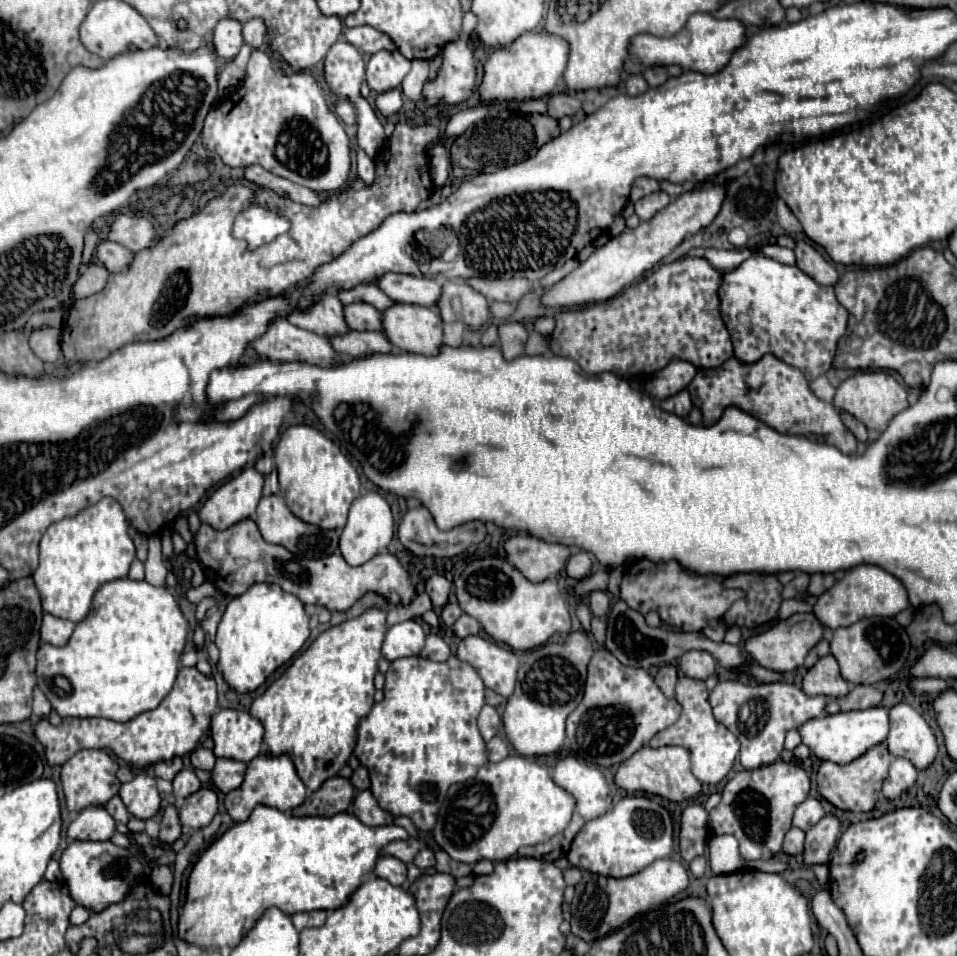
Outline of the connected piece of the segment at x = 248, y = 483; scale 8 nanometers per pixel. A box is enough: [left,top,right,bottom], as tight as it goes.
[199,468,263,530]

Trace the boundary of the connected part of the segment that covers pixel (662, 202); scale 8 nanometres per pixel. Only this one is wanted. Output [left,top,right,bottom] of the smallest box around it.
[635,192,671,222]

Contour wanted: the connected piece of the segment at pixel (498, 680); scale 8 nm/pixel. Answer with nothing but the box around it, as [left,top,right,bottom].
[457,636,519,698]

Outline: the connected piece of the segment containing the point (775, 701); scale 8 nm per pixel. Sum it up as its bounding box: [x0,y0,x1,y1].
[709,680,825,768]

